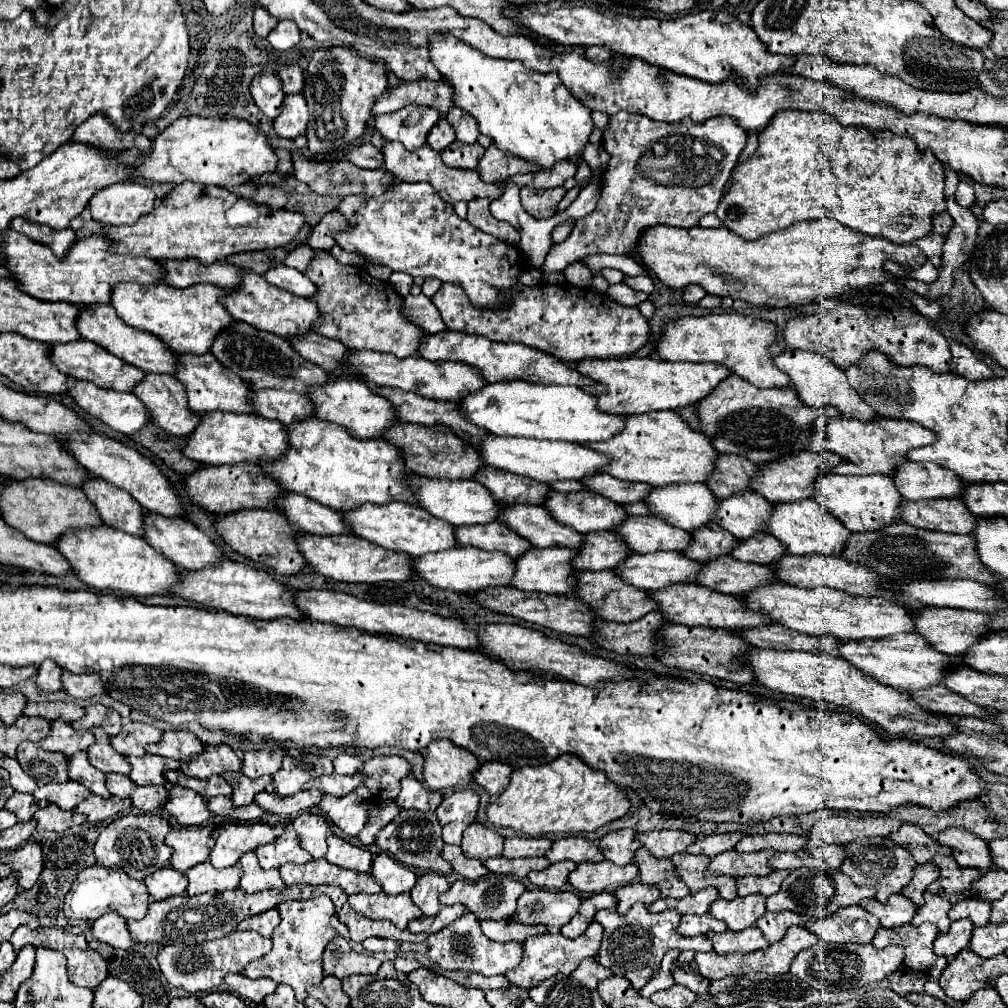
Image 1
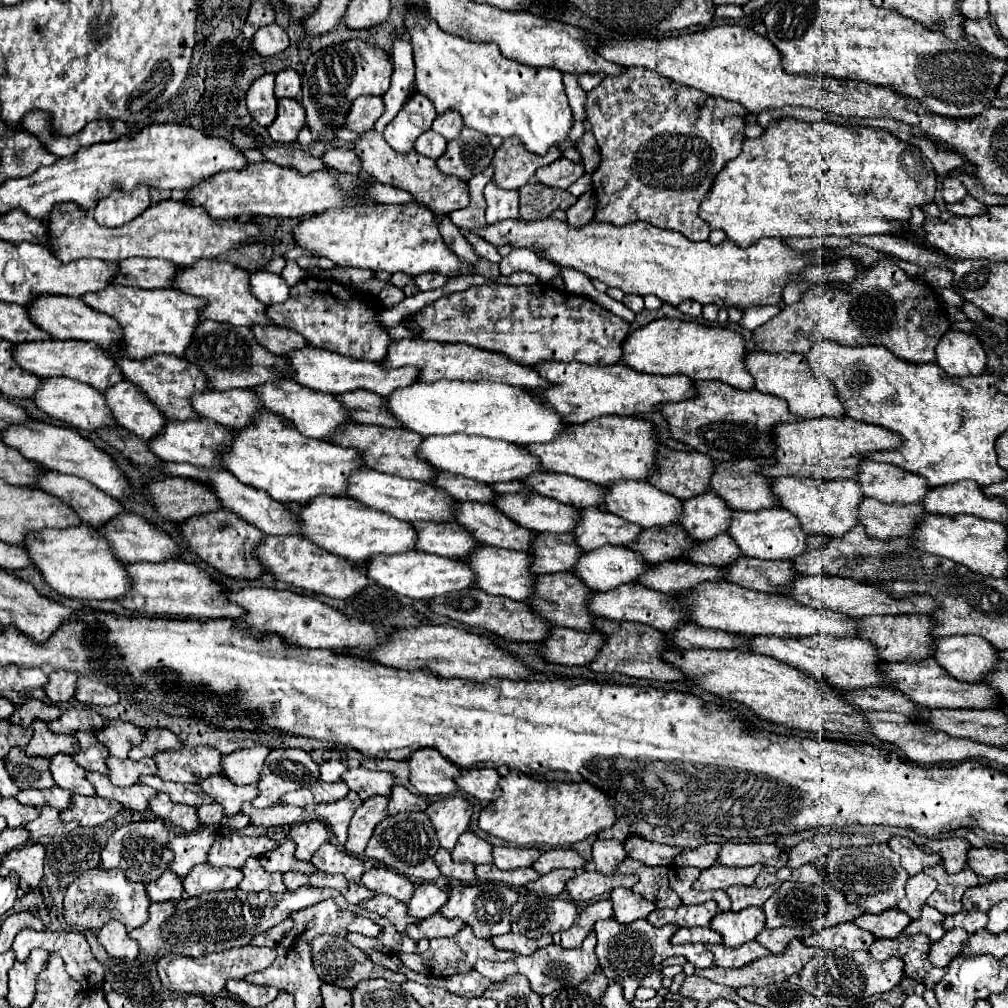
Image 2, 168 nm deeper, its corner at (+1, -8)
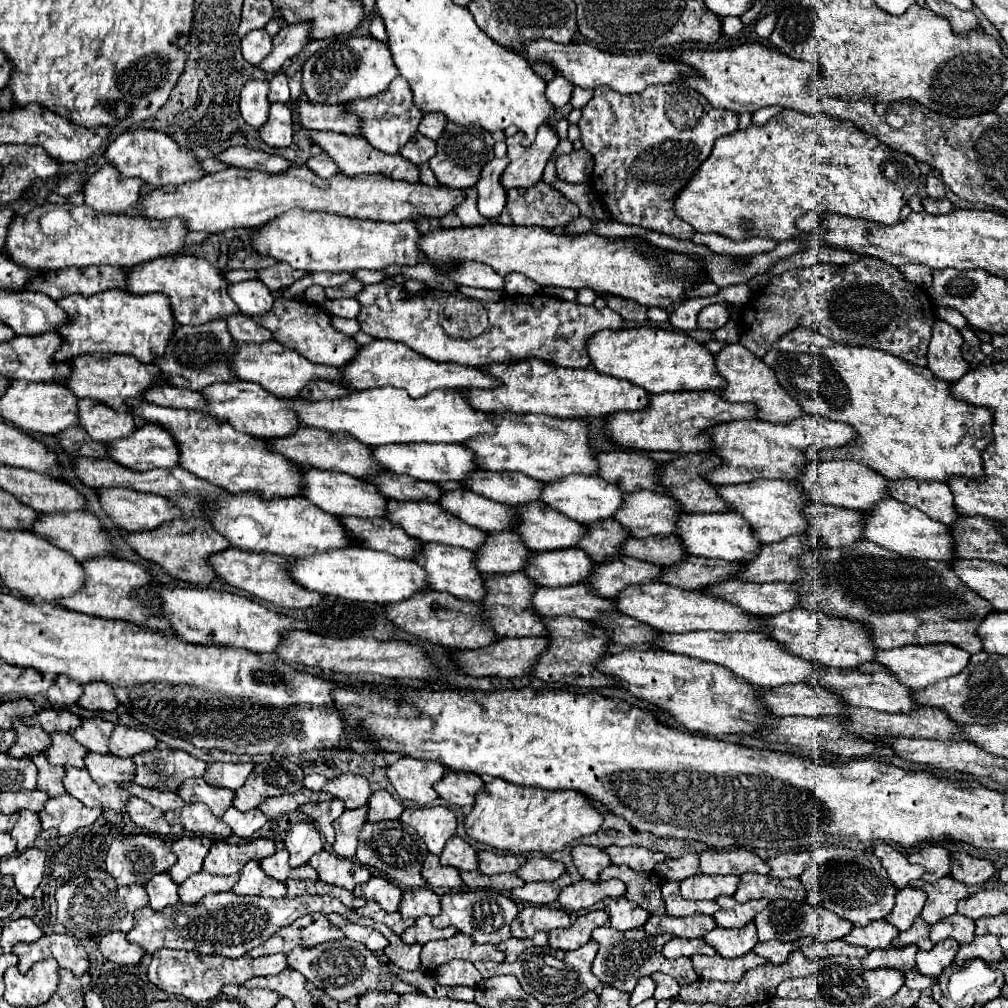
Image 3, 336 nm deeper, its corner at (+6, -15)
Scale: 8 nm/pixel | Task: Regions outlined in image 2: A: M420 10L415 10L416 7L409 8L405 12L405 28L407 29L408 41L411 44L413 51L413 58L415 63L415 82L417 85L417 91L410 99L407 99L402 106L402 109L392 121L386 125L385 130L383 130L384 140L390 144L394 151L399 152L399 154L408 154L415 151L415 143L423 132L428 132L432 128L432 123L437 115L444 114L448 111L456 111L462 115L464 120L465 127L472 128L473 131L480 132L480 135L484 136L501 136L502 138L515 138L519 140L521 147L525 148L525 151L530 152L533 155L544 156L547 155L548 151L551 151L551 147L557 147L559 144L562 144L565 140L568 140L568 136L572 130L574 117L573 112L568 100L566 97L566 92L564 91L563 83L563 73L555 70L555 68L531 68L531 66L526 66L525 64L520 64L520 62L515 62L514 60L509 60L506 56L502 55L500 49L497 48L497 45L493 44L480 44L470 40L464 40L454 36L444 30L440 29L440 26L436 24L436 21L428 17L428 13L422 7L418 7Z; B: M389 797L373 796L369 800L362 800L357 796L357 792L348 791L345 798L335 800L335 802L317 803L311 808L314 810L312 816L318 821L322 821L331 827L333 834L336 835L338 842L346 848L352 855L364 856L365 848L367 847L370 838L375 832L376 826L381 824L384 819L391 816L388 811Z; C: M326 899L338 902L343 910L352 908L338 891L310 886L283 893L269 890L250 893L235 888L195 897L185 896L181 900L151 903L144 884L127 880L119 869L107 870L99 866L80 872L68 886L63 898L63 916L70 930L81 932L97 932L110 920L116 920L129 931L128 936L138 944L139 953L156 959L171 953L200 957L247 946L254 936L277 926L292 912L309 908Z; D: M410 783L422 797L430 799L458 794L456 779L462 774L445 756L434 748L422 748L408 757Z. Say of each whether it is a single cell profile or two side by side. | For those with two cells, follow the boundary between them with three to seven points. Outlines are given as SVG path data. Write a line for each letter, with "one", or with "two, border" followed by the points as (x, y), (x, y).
A: two, border (416, 91), (423, 94), (429, 100), (437, 114)
B: two, border (364, 800), (349, 821), (347, 838), (343, 845)
C: two, border (151, 903), (148, 907), (147, 919), (137, 927), (128, 930)
D: one

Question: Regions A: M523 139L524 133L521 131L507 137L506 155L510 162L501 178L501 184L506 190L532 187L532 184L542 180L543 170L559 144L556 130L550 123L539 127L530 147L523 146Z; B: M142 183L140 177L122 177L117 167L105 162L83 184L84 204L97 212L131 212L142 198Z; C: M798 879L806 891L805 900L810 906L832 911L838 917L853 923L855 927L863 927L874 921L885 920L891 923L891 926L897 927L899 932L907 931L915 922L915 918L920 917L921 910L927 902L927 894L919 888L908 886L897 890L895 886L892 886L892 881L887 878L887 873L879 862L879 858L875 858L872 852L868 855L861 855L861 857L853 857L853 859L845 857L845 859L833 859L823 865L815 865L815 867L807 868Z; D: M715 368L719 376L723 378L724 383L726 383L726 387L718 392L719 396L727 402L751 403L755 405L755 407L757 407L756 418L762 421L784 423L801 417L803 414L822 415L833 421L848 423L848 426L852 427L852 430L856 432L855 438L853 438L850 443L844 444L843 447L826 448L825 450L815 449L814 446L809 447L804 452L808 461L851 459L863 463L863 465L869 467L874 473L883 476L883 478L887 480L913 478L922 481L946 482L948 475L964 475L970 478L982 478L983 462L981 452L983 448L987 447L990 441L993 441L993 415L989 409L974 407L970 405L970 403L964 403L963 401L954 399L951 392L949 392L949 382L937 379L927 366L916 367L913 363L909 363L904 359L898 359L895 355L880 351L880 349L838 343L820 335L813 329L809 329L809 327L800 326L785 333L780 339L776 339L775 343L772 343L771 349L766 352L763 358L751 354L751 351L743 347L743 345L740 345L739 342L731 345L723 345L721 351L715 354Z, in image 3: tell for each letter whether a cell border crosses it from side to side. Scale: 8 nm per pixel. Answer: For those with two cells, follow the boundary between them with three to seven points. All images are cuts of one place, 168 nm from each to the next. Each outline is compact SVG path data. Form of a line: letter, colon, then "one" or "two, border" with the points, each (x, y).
A: one
B: one
C: two, border (897, 890), (894, 895), (894, 903), (884, 919)
D: two, border (762, 358), (761, 360), (774, 373), (778, 384), (804, 413)

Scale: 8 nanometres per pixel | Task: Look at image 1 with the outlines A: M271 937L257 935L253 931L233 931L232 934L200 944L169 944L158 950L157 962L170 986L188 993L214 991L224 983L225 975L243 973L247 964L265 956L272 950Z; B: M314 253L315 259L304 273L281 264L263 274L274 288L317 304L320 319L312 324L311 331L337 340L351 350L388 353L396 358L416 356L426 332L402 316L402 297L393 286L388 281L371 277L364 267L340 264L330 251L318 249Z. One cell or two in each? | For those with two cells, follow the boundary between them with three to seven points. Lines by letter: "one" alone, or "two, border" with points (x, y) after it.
A: one
B: two, border (304, 273), (316, 286), (315, 293), (308, 299)

